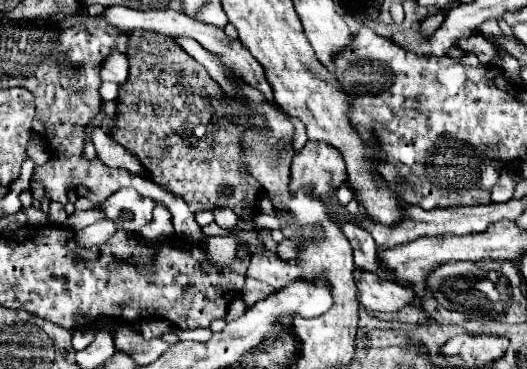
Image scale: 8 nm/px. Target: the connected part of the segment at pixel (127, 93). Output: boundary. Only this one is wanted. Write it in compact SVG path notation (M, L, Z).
M128 32L126 56L130 74L118 90L118 110L110 130L112 140L136 154L148 168L152 182L184 198L192 212L230 208L240 218L252 218L260 184L240 164L236 124L224 116L218 82L174 38L158 32Z

